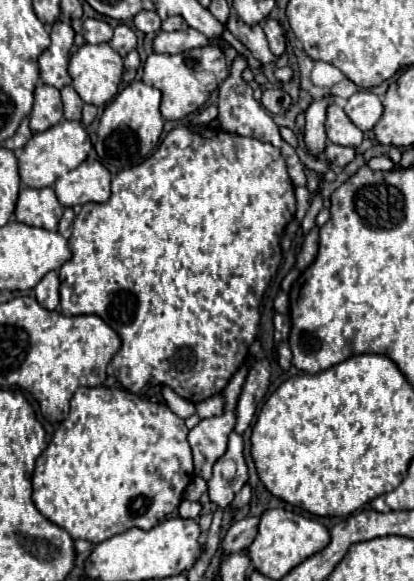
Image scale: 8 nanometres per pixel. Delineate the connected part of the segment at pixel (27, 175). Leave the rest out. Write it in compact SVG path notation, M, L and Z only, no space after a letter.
M63 120L61 124L55 124L53 128L49 128L45 132L37 132L23 146L23 152L17 158L21 184L29 186L29 188L53 186L59 176L63 176L65 172L77 168L77 164L81 164L87 158L89 150L91 150L91 142L89 142L89 136L87 136L81 122Z

